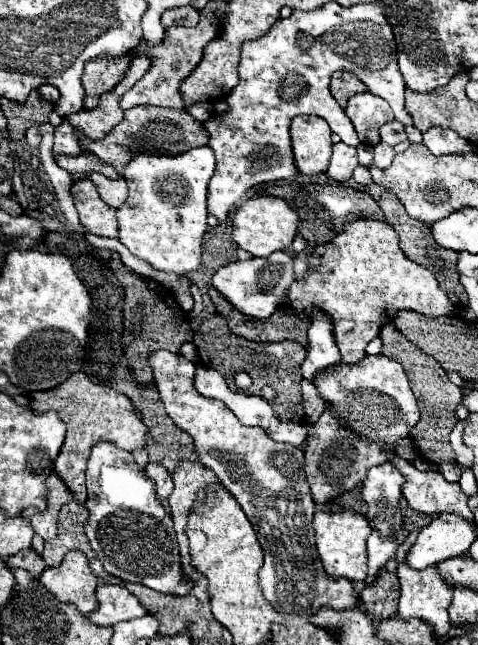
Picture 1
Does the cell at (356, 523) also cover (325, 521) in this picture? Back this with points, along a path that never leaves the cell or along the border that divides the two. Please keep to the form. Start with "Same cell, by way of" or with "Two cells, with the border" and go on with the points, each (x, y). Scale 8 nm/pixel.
Same cell, by way of (348, 533), (323, 528)

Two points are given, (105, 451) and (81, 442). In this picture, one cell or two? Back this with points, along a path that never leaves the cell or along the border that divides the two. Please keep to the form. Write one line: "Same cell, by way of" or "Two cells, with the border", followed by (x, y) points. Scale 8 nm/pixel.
Two cells, with the border (84, 505), (87, 498), (85, 471), (93, 443), (101, 441), (113, 442), (116, 446), (131, 451)

